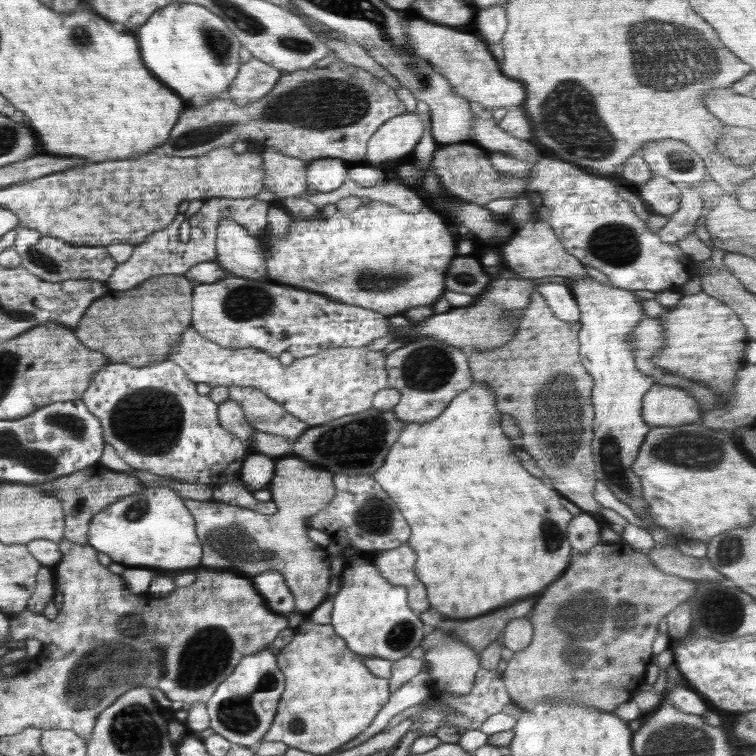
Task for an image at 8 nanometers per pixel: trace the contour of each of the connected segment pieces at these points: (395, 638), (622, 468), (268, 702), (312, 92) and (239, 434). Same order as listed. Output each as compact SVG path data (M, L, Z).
M349 564L340 574L341 585L334 595L330 625L356 654L395 661L410 655L427 630L407 603L407 590L390 584L372 564Z
M570 277L567 284L580 311L578 338L581 363L593 378L591 401L595 413L591 445L596 478L606 484L616 499L634 511L643 523L653 528L660 527L650 516L639 476L631 470L640 444L651 429L641 415L641 399L654 384L650 375L638 370L631 342L627 339L644 318L642 302L634 296L634 291L605 285L593 277Z
M268 648L245 656L207 700L209 727L228 742L253 748L271 727L284 689L285 676Z
M336 59L329 66L316 66L306 70L298 70L282 76L275 89L256 102L238 106L233 98L213 99L208 104L195 108L188 105L179 116L174 128L170 131L166 144L158 146L156 153L178 158L198 158L206 156L216 148L232 148L238 140L256 145L261 155L267 150L278 150L284 156L298 158L310 162L318 159L338 159L350 165L364 162L369 138L386 122L399 114L407 112L405 104L400 100L388 84L376 76L362 70L359 66Z
M226 399L218 405L218 413L221 427L231 432L243 444L246 456L255 452L253 448L255 428L246 420L241 404L238 404L238 401Z

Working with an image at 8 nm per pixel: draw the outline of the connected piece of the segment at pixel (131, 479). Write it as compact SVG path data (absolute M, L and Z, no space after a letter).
M99 460L92 466L83 468L82 471L58 477L45 483L38 483L38 488L46 493L46 496L60 500L65 520L63 539L85 545L88 545L87 533L90 522L97 513L104 508L110 508L112 504L116 503L116 500L122 500L131 494L144 490L136 477L111 471Z

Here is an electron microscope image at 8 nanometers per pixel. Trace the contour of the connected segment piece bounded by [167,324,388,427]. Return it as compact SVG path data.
M192 327L186 328L181 334L181 343L172 347L167 360L176 363L184 369L187 377L195 383L206 383L214 386L215 391L219 386L227 387L256 387L265 392L269 399L281 404L286 412L303 420L310 427L320 426L348 415L355 415L372 407L373 396L387 387L388 373L386 372L386 359L383 350L371 351L367 346L350 348L331 348L320 351L318 354L294 359L288 367L283 367L277 356L270 356L259 348L222 348L219 344L210 342L200 336Z

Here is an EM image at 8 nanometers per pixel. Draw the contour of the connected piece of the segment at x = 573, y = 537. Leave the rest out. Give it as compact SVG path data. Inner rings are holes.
M584 511L579 516L574 516L567 528L568 538L574 554L588 552L590 547L602 542L598 522Z

